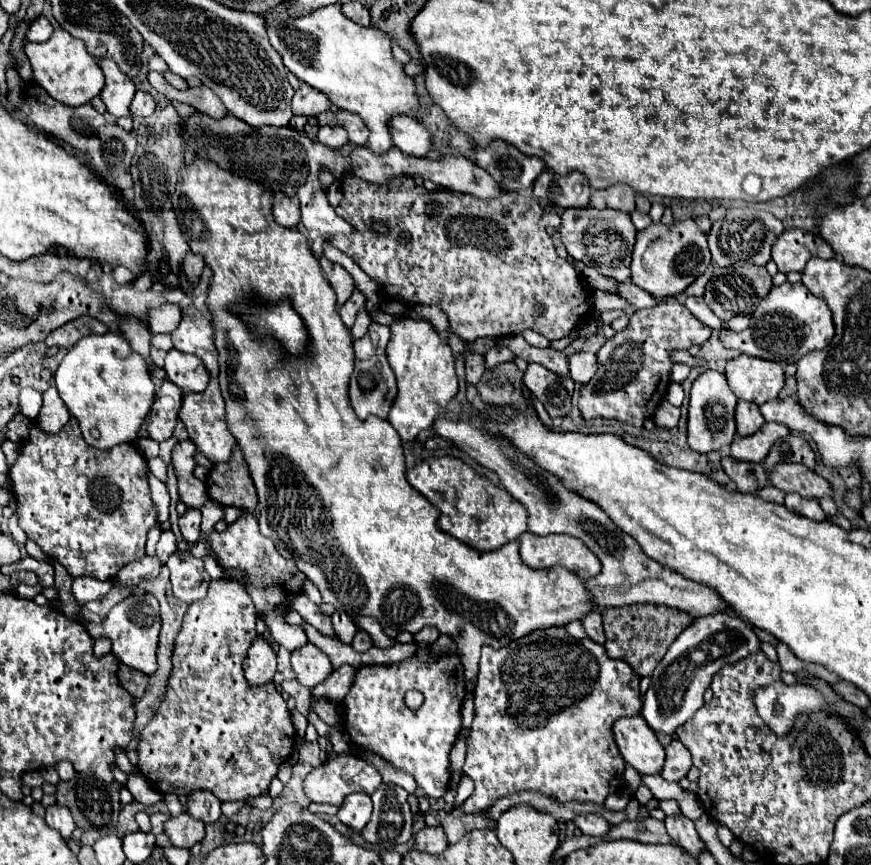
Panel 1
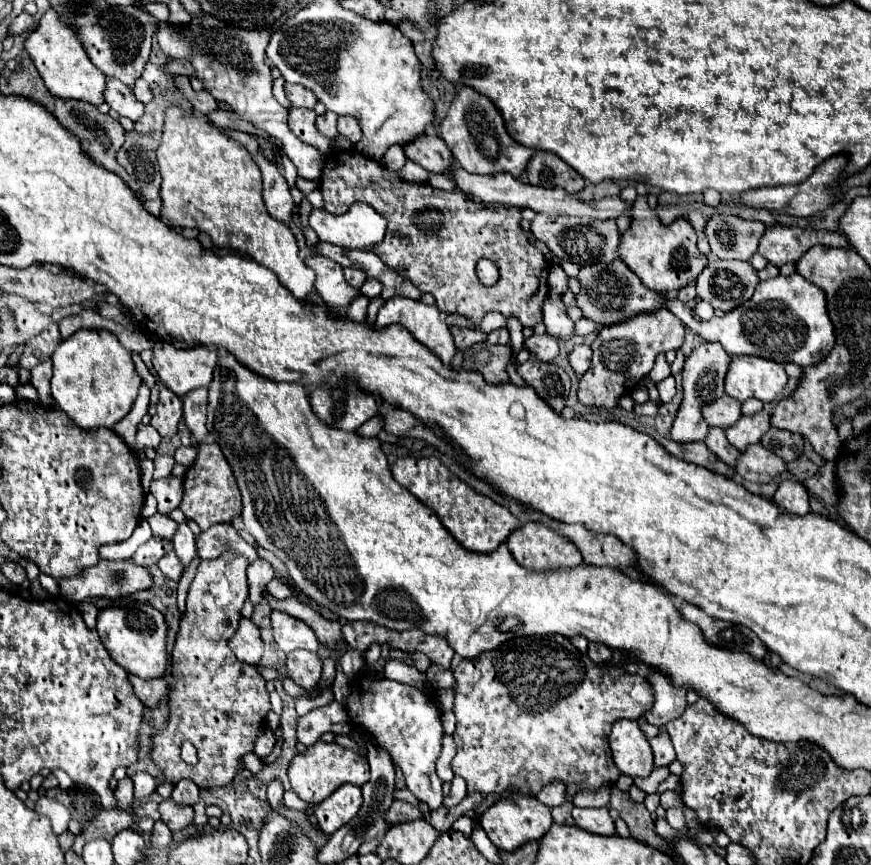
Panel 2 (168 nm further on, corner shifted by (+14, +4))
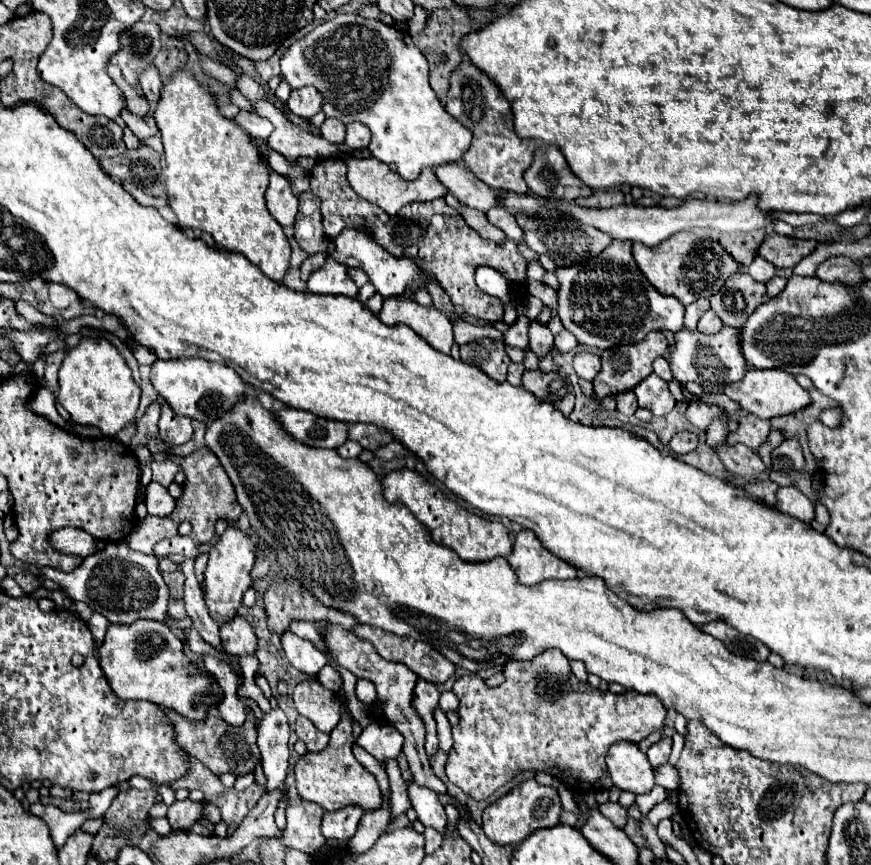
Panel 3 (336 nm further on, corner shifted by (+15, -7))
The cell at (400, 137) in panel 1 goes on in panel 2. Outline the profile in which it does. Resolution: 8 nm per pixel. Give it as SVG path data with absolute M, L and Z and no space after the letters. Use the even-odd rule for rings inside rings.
M439 135L419 137L419 145L405 145L405 155L411 161L417 161L431 173L451 175L453 173L453 155L451 149Z

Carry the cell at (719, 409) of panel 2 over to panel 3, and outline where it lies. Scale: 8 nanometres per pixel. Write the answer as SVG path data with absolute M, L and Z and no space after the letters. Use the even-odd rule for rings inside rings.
M698 402L690 404L688 410L686 410L686 418L688 418L696 428L700 428L700 430L706 430L712 420L722 418L724 414L726 414L726 410L720 408L720 406L708 406L708 404L698 404Z

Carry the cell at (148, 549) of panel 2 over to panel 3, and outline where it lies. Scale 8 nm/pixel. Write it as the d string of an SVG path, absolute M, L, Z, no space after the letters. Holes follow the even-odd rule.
M174 536L174 538L168 538L168 540L160 540L154 546L154 552L152 554L158 560L170 558L172 562L180 564L180 560L184 560L184 556L196 558L198 550L196 550L196 542L194 542L192 536Z

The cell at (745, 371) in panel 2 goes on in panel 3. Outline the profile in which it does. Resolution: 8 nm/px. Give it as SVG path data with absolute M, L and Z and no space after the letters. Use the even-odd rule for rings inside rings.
M748 368L742 380L738 380L734 384L728 384L724 394L730 400L734 400L744 412L754 414L758 418L766 418L766 420L774 418L774 416L796 412L796 410L804 408L810 402L808 392L802 390L798 386L798 382L794 380L794 376L790 376L784 370L756 370L756 368Z

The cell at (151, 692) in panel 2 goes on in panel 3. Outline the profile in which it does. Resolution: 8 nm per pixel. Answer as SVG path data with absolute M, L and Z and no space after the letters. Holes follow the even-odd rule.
M158 706L174 726L174 738L176 742L190 752L194 758L198 758L208 770L212 770L216 776L224 772L234 772L234 774L246 774L252 772L254 766L260 762L260 752L256 746L256 728L254 728L254 716L250 716L242 726L228 726L218 712L208 712L206 720L188 720L186 716L176 714L170 708Z

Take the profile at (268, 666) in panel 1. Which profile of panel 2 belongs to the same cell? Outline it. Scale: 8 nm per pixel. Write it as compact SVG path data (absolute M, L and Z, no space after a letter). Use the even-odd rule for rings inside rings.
M241 617L239 621L239 629L235 631L235 635L229 639L229 647L235 653L235 657L243 663L249 665L257 665L261 661L263 655L263 641L259 637L259 629L255 627L255 623L247 617Z

